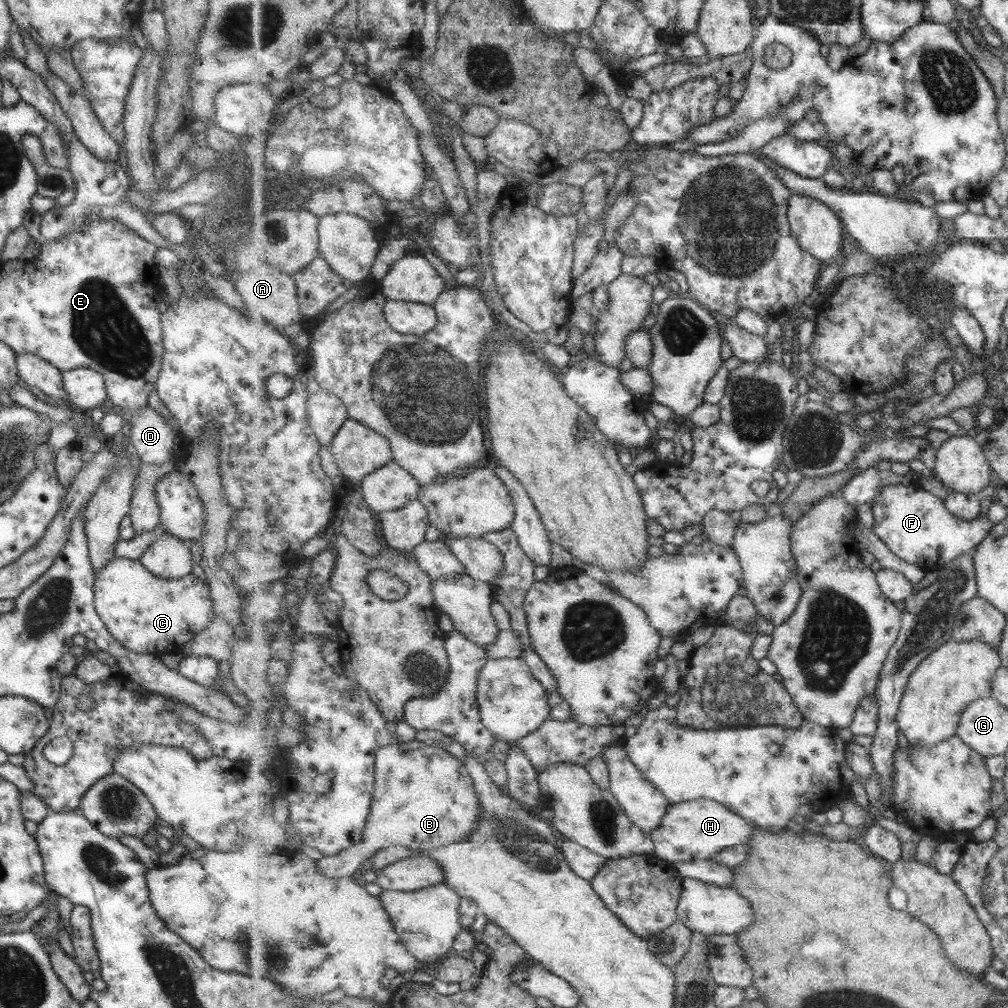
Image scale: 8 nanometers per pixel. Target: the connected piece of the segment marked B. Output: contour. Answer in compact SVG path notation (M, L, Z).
M418 738L409 742L399 742L382 746L377 752L375 771L374 804L371 806L370 821L367 822L363 843L350 846L336 855L324 855L318 862L318 870L327 878L347 878L363 867L365 860L372 859L380 850L390 846L408 846L417 851L444 848L446 845L465 843L477 829L479 816L479 796L473 777L464 762L441 746L429 746Z

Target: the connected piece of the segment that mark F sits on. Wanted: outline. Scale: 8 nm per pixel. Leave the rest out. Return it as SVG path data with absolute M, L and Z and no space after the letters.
M918 482L882 487L882 492L872 502L872 512L874 533L897 556L919 565L928 576L938 571L939 566L954 561L962 554L973 555L974 550L994 529L987 515L979 515L970 521L955 516L946 507L944 500L923 490Z

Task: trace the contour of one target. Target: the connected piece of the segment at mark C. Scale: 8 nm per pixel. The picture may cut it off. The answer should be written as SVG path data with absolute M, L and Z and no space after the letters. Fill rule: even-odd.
M115 558L96 568L93 584L93 607L103 621L107 632L123 648L139 654L163 655L181 652L182 646L191 640L213 618L212 601L208 586L191 572L176 579L159 578L138 560Z

